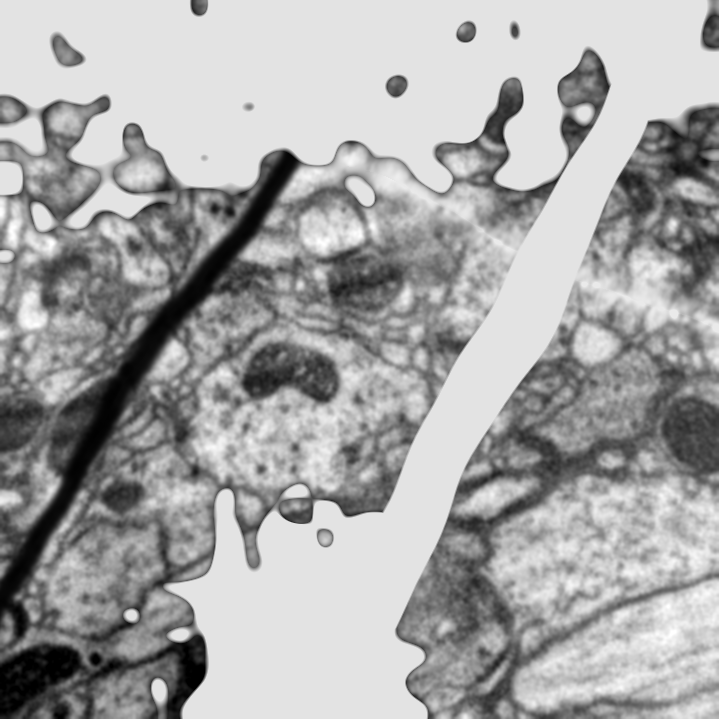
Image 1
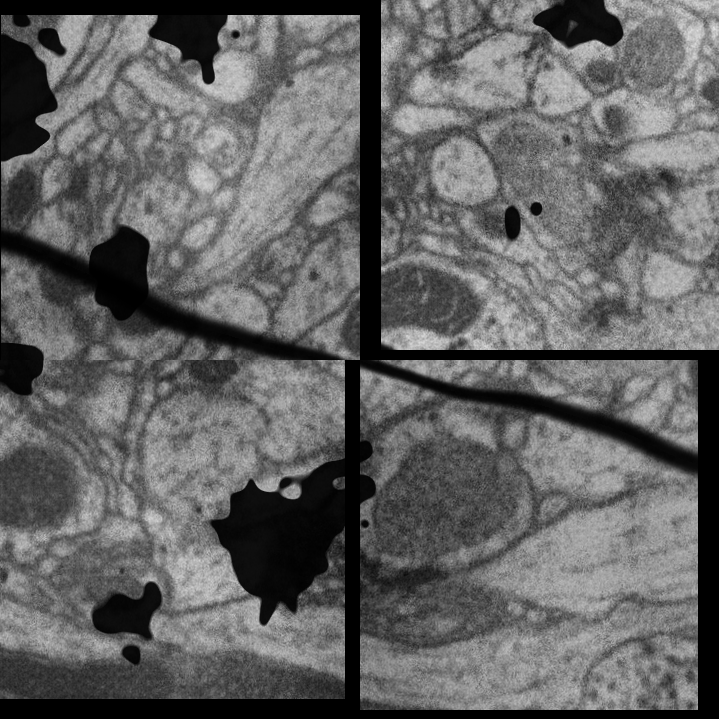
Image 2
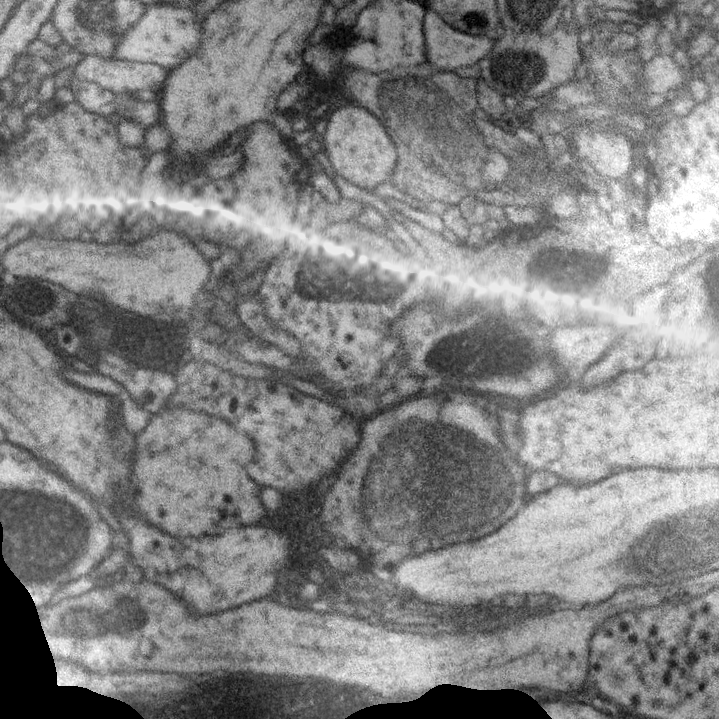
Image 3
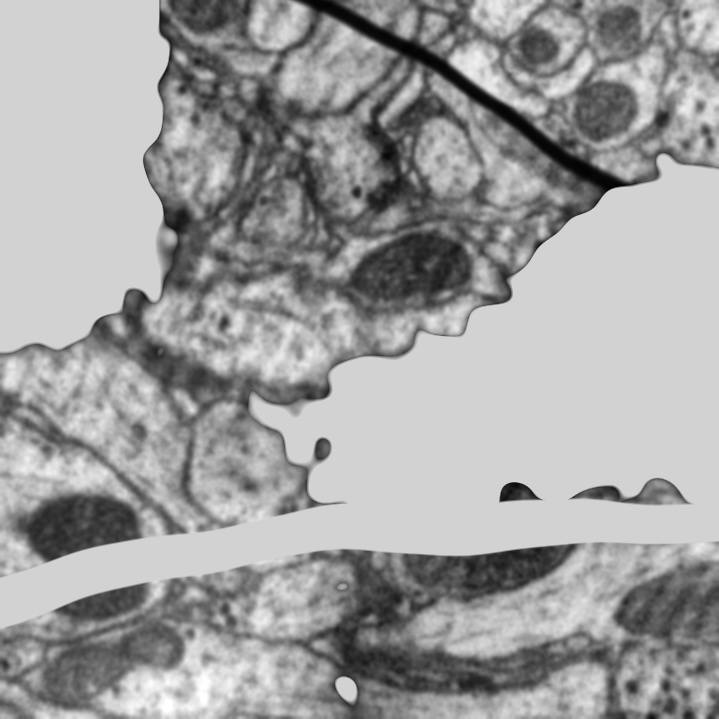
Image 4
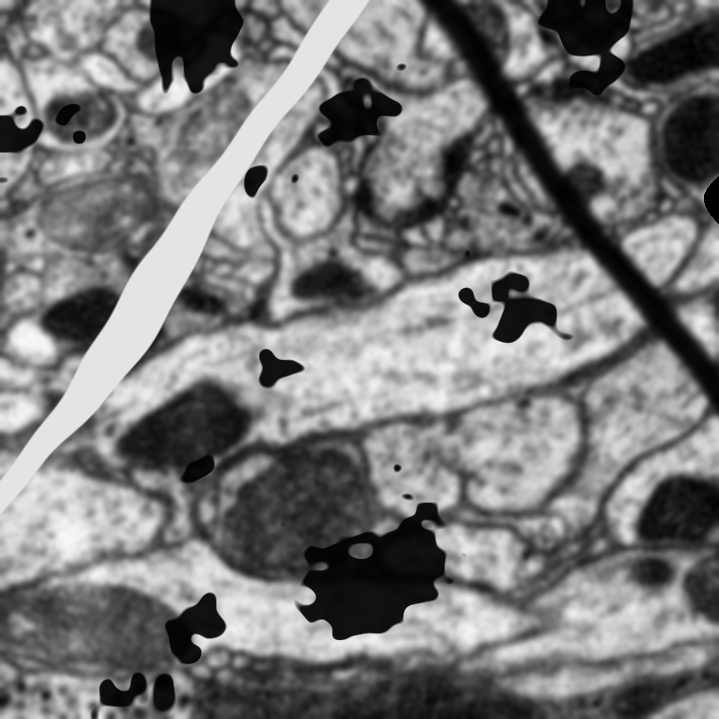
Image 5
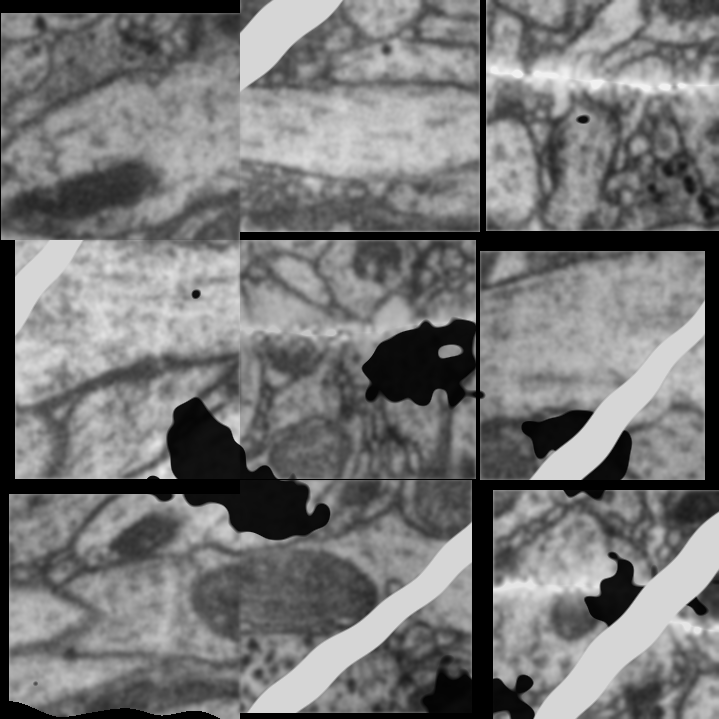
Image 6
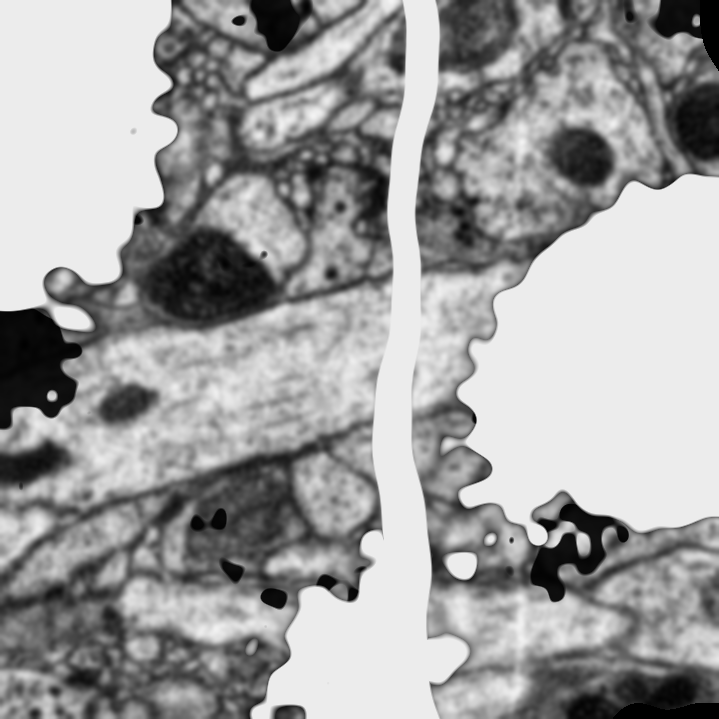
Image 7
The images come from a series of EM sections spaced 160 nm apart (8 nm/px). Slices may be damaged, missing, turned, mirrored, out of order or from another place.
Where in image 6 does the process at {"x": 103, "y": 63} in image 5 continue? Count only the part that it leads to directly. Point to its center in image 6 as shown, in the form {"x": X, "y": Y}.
{"x": 297, "y": 276}

